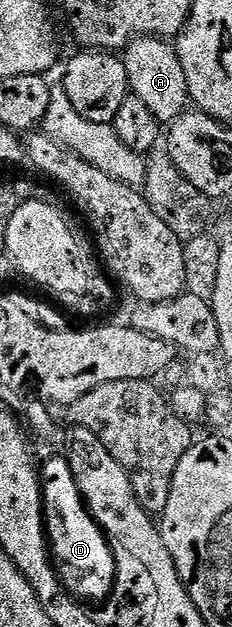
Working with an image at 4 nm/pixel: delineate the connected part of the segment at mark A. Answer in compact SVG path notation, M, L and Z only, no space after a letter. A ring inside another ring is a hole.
M134 37L123 50L123 60L132 96L143 99L157 121L172 123L186 112L190 104L187 75L183 75L183 63L179 63L176 48L168 40L160 37Z

